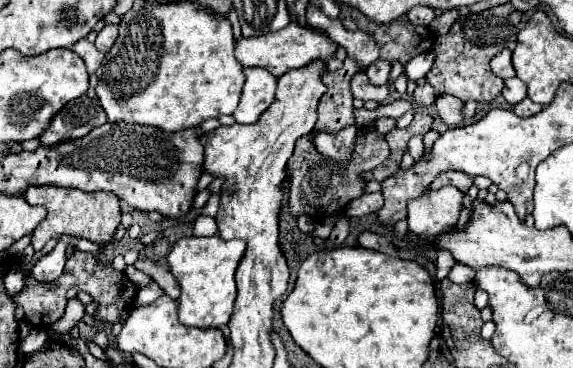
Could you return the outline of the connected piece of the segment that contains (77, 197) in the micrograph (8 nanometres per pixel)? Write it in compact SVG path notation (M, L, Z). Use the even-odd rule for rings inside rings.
M28 187L24 199L30 205L46 207L46 219L32 233L34 251L42 251L46 241L58 239L60 235L74 235L88 239L96 245L106 245L112 241L120 225L120 205L118 197L112 193L84 193L78 189L60 189L60 187Z

